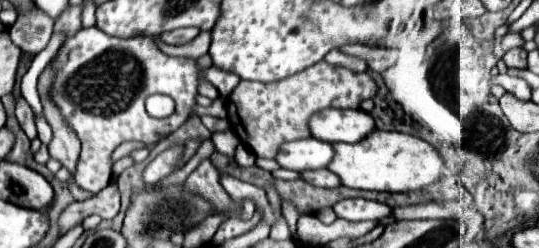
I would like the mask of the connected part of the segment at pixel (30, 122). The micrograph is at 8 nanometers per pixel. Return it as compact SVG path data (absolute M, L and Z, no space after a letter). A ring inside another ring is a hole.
M22 98L16 100L16 118L18 118L20 128L26 132L26 136L28 136L30 140L34 140L34 138L36 138L36 122L34 122L34 114L32 114L28 102L22 100Z

